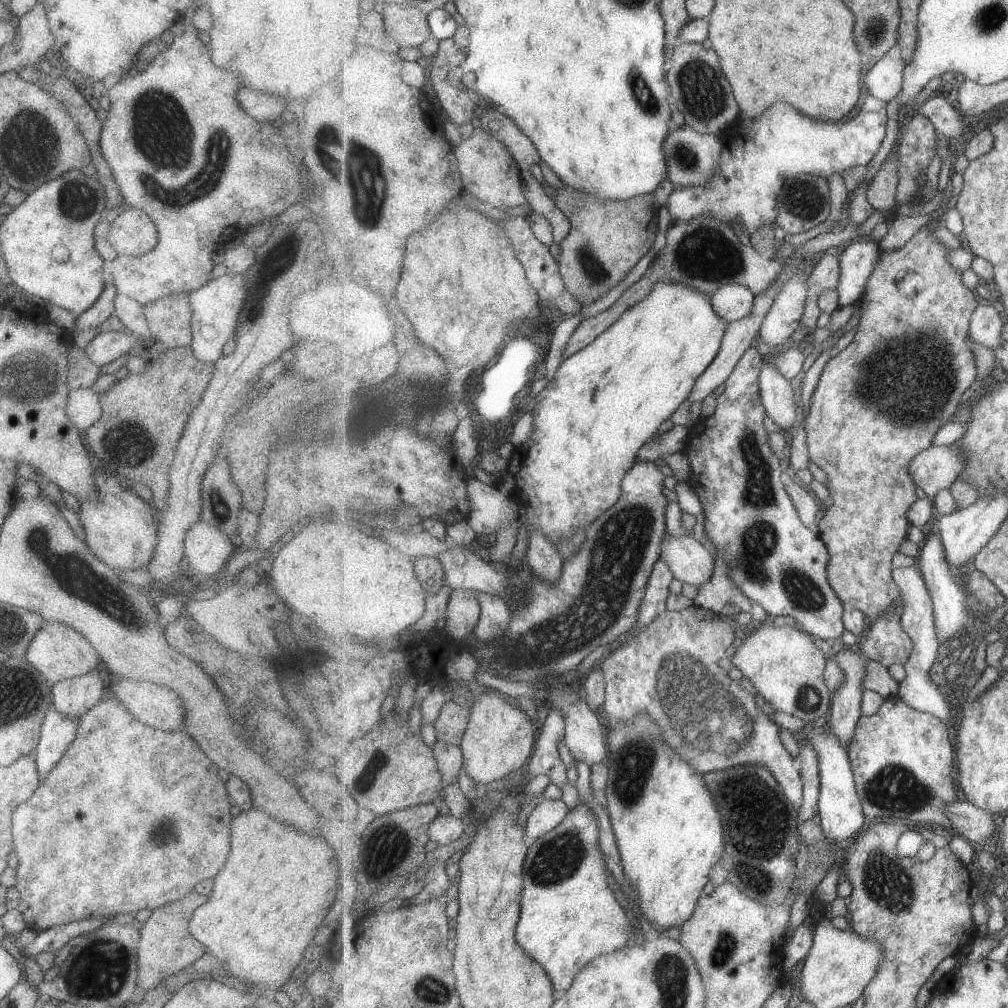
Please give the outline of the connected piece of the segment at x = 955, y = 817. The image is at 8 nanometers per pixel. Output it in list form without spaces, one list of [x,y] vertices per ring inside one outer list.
[[[956,799],[946,806],[946,816],[954,829],[952,834],[967,840],[976,848],[987,838],[999,833],[994,819],[989,812],[974,806],[970,801]]]

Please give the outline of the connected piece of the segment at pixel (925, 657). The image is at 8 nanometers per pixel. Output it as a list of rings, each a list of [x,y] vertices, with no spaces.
[[[917,564],[907,568],[894,569],[892,575],[902,593],[900,597],[903,605],[902,626],[907,634],[911,636],[914,643],[912,656],[908,664],[904,666],[907,676],[899,684],[898,696],[908,706],[925,713],[932,713],[934,716],[947,722],[951,719],[949,692],[945,688],[937,687],[930,676],[931,668],[936,664],[937,650],[939,650],[940,646],[931,594]]]

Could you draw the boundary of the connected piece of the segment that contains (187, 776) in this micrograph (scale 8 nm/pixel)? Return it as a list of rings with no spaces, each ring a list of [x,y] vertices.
[[[105,688],[104,694],[95,706],[77,718],[76,735],[73,742],[66,746],[65,754],[40,781],[32,795],[18,805],[12,814],[12,850],[18,860],[17,867],[13,869],[16,876],[14,887],[20,898],[16,909],[21,913],[26,927],[37,932],[52,926],[74,923],[91,915],[113,920],[124,912],[135,915],[141,908],[152,911],[183,898],[187,892],[193,892],[195,882],[213,878],[221,870],[229,854],[231,800],[225,783],[217,775],[218,766],[203,754],[198,744],[184,730],[162,731],[143,725],[118,700],[110,696],[108,688]]]

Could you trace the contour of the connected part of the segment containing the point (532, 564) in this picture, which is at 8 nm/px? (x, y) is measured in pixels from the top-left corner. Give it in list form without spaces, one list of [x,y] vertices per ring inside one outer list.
[[[543,533],[529,534],[527,556],[529,568],[537,577],[548,583],[555,583],[564,567],[563,558],[557,546]]]

